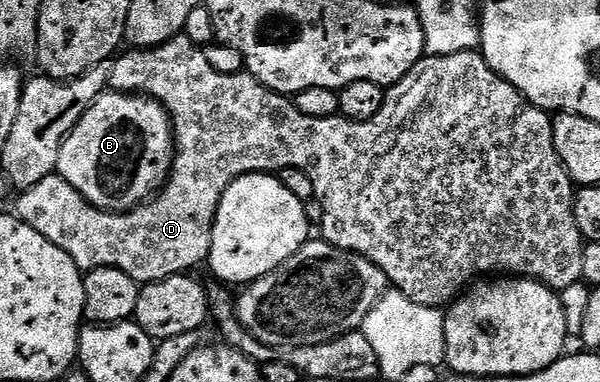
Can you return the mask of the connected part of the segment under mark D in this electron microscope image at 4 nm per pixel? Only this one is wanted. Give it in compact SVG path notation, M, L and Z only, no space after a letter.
M178 34L173 39L165 40L153 46L139 47L134 51L138 52L123 51L109 65L110 79L108 84L116 92L148 96L150 99L158 101L170 113L170 122L174 130L174 158L170 166L170 175L161 191L147 200L146 203L131 208L129 212L102 211L85 200L64 177L57 174L36 182L36 186L25 189L19 195L22 197L19 198L18 209L16 209L18 219L28 226L32 226L32 230L40 230L40 234L44 234L44 238L48 238L48 242L60 246L60 250L68 253L78 268L83 270L92 268L124 270L124 274L128 274L128 278L132 278L139 286L155 284L158 280L167 280L173 276L193 273L195 271L193 268L197 264L205 265L209 261L210 247L212 246L212 226L224 190L228 190L228 186L232 182L236 182L236 178L247 176L253 172L281 174L285 168L295 168L308 174L308 178L312 178L314 199L318 200L323 207L323 222L320 227L321 239L345 252L355 252L356 255L363 256L376 266L380 266L380 270L384 270L387 281L397 291L403 292L408 299L420 306L439 310L445 309L453 304L475 281L479 278L489 277L491 274L505 274L510 278L538 280L544 286L555 290L570 288L574 283L579 283L582 280L584 241L574 217L576 185L570 179L566 167L562 165L556 154L554 121L551 113L529 103L507 80L502 76L497 76L488 66L486 59L482 57L481 51L461 52L447 56L423 56L419 64L403 78L401 84L395 84L386 92L386 100L382 103L380 114L371 120L347 120L341 114L328 118L308 118L304 114L300 114L300 110L294 105L293 99L264 87L252 75L229 76L228 74L217 73L208 64L203 49L185 34Z

